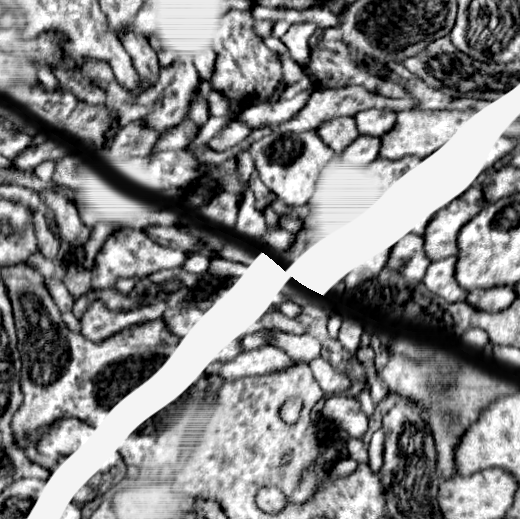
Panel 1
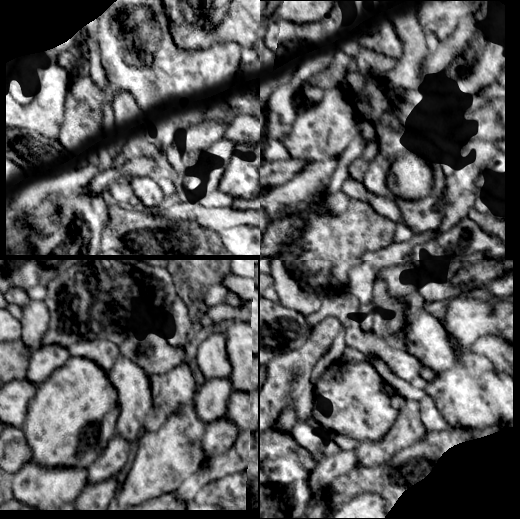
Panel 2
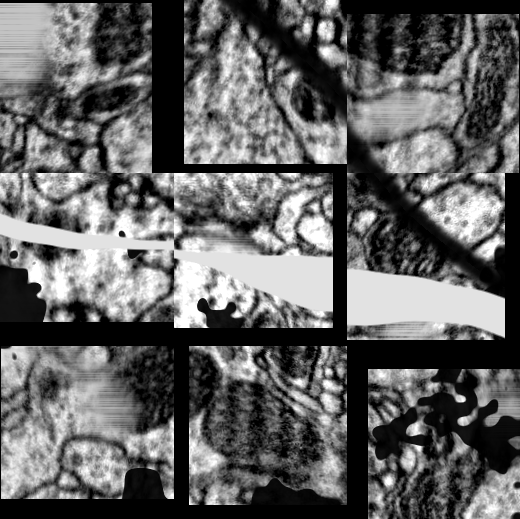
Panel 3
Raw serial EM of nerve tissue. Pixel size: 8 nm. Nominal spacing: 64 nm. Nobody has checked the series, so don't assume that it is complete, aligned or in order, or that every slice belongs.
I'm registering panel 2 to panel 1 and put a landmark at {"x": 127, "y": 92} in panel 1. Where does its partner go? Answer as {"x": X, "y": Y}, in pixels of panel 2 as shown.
{"x": 433, "y": 318}

